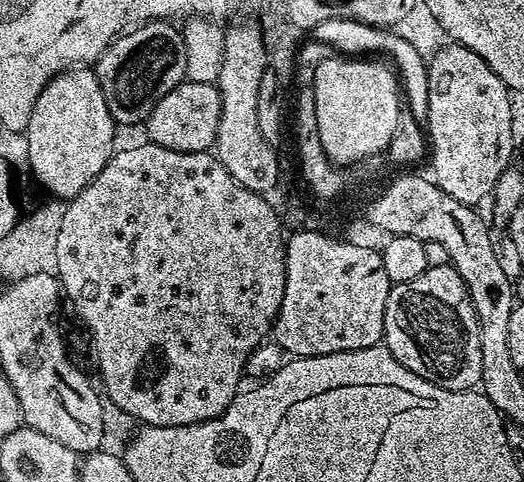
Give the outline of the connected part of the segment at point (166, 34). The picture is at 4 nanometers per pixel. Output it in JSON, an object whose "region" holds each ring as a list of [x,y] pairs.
{"region":[[[169,20],[148,21],[123,32],[102,52],[96,72],[114,122],[141,126],[155,103],[186,80],[186,52],[179,26]]]}

